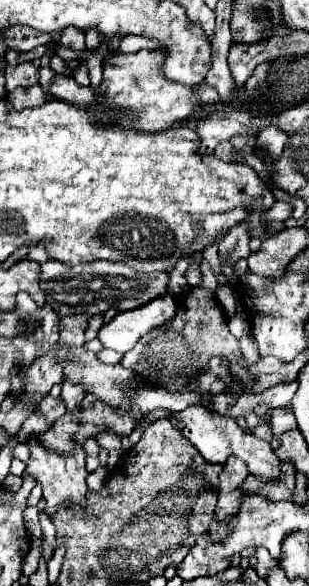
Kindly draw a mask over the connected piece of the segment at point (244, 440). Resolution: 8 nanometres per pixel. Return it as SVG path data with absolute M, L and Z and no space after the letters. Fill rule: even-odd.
M202 405L188 407L188 409L180 411L180 413L176 413L174 417L186 425L186 427L182 429L184 437L200 451L200 455L202 455L208 463L220 463L220 465L224 465L230 455L236 455L236 457L240 457L240 459L248 465L248 471L250 471L250 475L254 475L254 477L260 477L260 479L266 481L266 483L276 481L276 479L280 477L280 459L278 459L276 453L272 451L270 443L258 439L256 435L252 435L252 433L248 433L248 431L244 431L244 429L236 423L234 417L210 413L210 411L206 411Z

